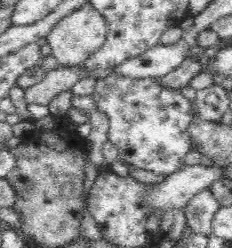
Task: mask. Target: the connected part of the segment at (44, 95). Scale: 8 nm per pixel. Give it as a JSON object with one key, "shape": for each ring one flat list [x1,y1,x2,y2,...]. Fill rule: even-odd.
{"shape":[[78,67,59,68,48,71,44,79,28,89,24,89,25,103,28,106,48,106,50,101,64,91,71,91,72,85,84,78,84,72]]}

